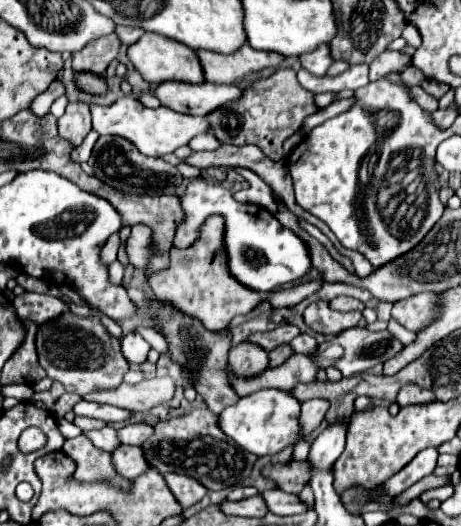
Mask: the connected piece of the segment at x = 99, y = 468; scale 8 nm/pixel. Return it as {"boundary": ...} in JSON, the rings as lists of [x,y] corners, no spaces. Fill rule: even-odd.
{"boundary":[[[84,435],[68,439],[64,443],[64,453],[70,453],[70,457],[76,461],[76,479],[80,481],[104,480],[108,485],[128,491],[132,487],[131,480],[120,477],[116,469],[110,465],[110,453],[96,449]]]}

